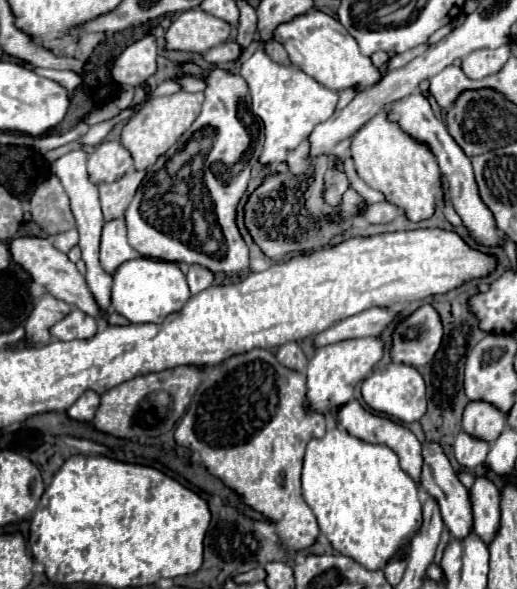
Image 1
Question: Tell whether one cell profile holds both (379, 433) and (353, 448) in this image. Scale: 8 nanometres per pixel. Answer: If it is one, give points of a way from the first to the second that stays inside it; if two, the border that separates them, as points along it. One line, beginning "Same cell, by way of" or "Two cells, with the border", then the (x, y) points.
Two cells, with the border (336, 424), (340, 428), (347, 430), (353, 437), (361, 439), (361, 441), (386, 445), (397, 454), (401, 467)

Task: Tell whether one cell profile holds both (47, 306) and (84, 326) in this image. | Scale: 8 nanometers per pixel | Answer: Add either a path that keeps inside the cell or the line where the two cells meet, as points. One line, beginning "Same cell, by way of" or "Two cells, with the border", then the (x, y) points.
Two cells, with the border (51, 339), (51, 327), (53, 327), (53, 325), (56, 325), (59, 321), (61, 321), (61, 319), (64, 319), (67, 315), (69, 315), (72, 307)

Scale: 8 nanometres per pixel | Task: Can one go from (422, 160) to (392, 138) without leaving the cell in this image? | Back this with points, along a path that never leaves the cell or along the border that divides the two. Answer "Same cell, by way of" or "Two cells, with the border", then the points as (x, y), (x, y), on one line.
Same cell, by way of (422, 155)

